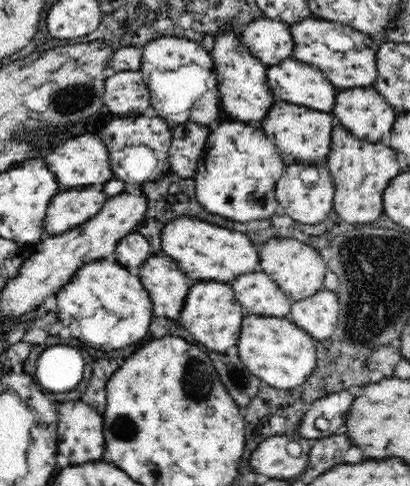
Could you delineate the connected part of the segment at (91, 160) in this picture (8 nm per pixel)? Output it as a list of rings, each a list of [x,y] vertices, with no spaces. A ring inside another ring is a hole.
[[[86,132],[84,136],[68,138],[68,140],[64,140],[64,144],[59,144],[47,154],[43,154],[42,158],[47,162],[61,191],[93,185],[102,186],[113,178],[112,169],[109,167],[108,149],[96,133]]]

